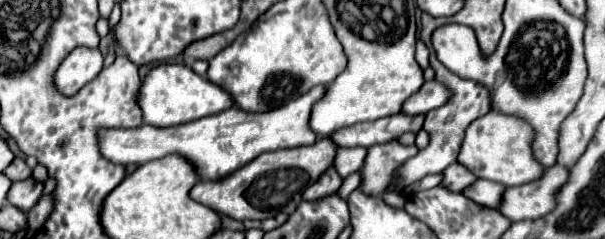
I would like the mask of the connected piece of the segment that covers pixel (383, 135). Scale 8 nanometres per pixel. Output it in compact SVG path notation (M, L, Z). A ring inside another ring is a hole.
M395 114L389 118L381 118L377 122L361 122L357 126L349 126L345 130L337 130L333 134L333 142L343 148L355 148L355 146L377 146L391 140L397 140L405 132L417 134L423 128L425 116L409 116L409 114Z

